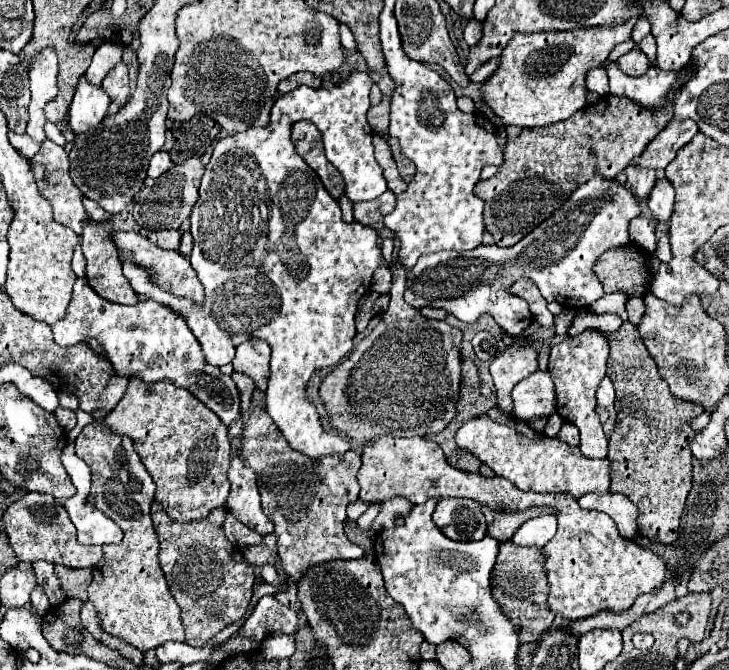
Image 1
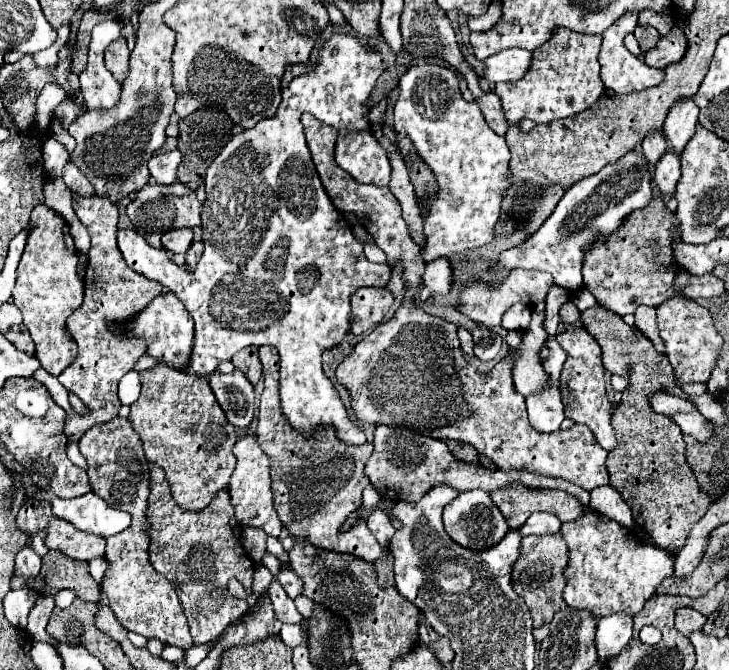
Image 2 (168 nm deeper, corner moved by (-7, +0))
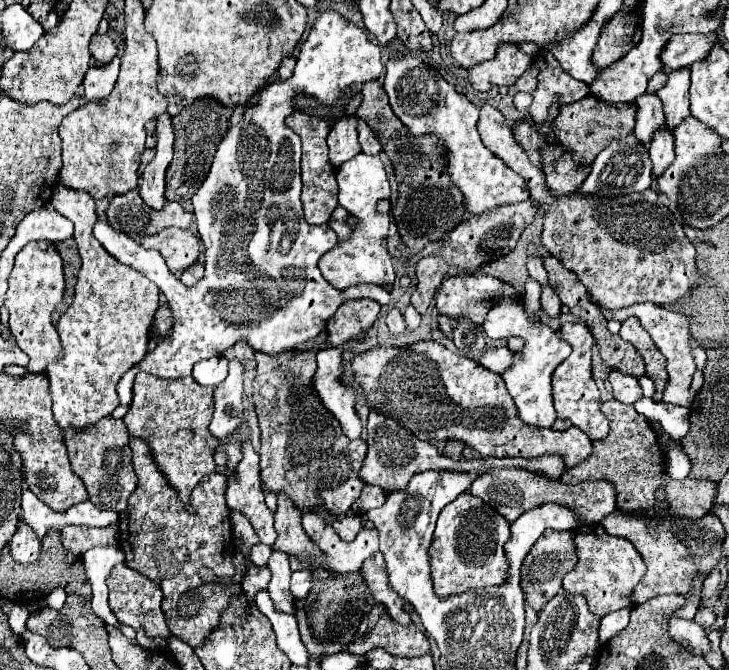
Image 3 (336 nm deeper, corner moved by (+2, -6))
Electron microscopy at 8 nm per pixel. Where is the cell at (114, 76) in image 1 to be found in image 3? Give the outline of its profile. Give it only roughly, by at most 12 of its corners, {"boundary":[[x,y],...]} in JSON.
{"boundary":[[95,33],[89,49],[101,65],[117,55],[117,45],[107,33]]}

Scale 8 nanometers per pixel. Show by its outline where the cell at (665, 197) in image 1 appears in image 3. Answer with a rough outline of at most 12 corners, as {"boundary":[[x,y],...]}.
{"boundary":[[663,125],[649,145],[653,173],[673,163],[673,133]]}

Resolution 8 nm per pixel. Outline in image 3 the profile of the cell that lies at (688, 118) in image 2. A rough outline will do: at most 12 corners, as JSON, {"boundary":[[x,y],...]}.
{"boundary":[[689,69],[669,71],[657,91],[667,127],[689,115]]}

